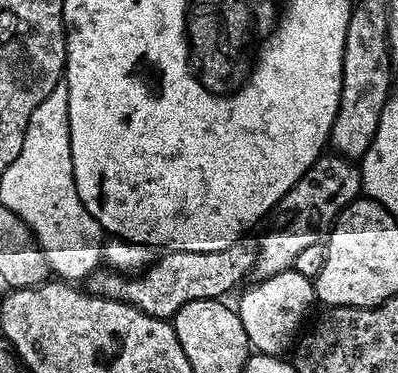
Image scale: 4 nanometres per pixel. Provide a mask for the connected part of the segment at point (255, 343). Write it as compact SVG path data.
M292 267L272 277L264 277L255 284L259 285L242 290L243 298L237 304L241 323L248 333L250 348L261 353L286 354L286 349L288 352L292 348L300 332L299 324L302 323L303 316L310 311L311 304L316 304L312 278L301 275Z

